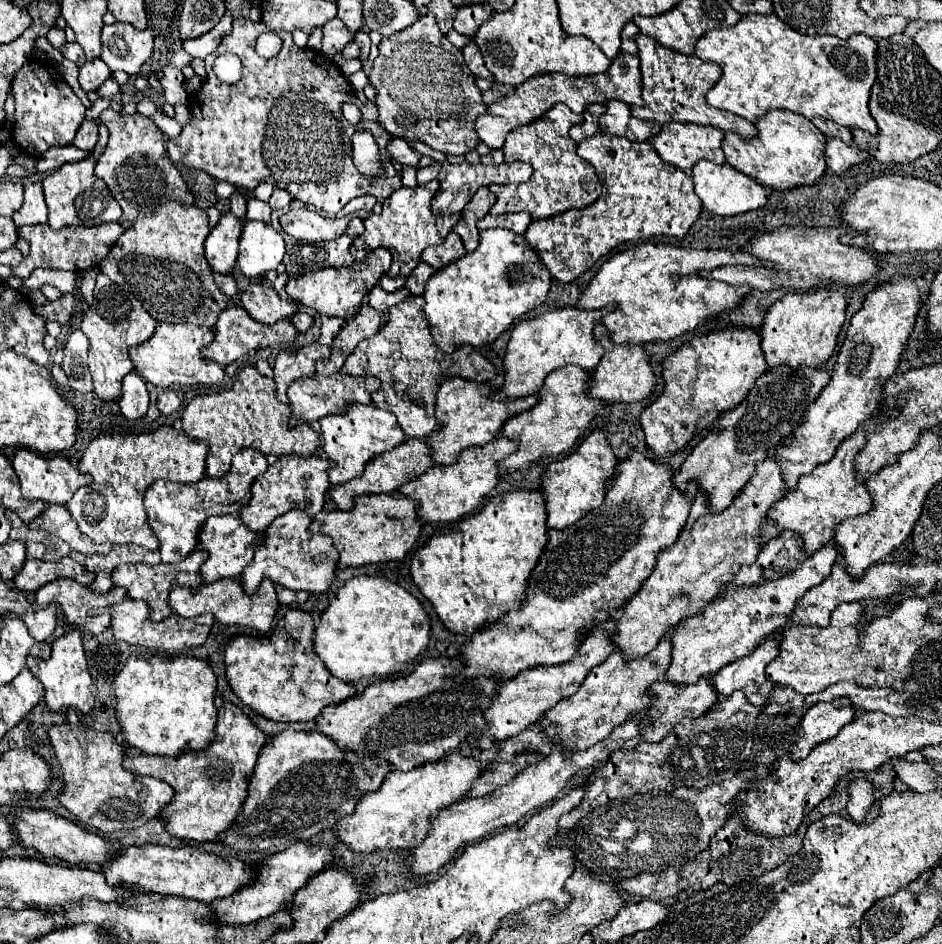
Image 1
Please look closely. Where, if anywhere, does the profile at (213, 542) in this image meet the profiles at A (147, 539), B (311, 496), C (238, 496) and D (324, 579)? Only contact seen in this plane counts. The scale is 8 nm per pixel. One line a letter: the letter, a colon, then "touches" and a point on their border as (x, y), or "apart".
A: apart
B: touches (248, 526)
C: touches (208, 518)
D: touches (253, 554)

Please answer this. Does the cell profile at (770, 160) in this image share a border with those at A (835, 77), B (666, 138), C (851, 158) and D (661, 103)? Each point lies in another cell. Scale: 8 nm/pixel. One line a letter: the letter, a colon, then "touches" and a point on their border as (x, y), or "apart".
A: touches (787, 110)
B: touches (722, 148)
C: touches (824, 154)
D: touches (742, 136)

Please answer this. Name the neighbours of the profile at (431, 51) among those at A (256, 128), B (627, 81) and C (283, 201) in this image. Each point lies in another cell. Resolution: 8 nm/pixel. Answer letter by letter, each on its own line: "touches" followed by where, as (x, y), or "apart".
A: touches (378, 122)
B: touches (475, 123)
C: apart

